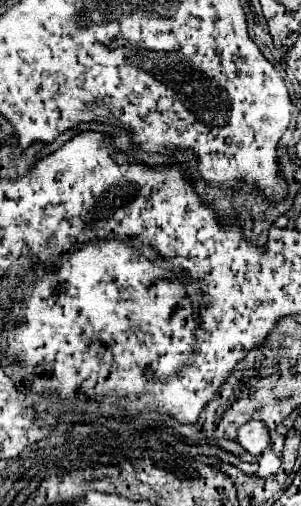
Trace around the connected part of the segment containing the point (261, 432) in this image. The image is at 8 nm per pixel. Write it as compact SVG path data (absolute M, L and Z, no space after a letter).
M250 421L238 429L238 435L234 439L246 453L250 455L262 455L268 449L270 437L268 429L262 421Z

